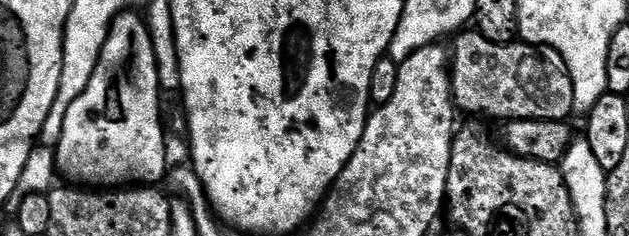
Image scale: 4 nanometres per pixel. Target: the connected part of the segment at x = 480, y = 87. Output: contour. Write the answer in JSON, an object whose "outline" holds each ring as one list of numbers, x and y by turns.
{"outline":[[461,32,456,35,457,43,451,46,451,77,453,79,453,100,458,111,466,110,469,116,486,114,500,120,559,120,566,121,574,113,575,88,571,72,549,46,531,46,520,40,507,44,495,44,481,34]]}

